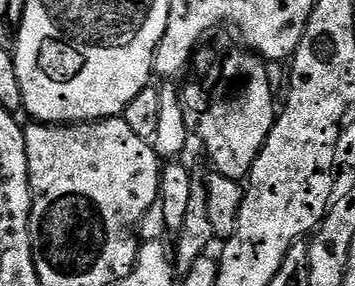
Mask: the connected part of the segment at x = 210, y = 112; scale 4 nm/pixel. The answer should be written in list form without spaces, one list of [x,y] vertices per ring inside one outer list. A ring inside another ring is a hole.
[[[250,50],[243,52],[231,52],[223,60],[223,69],[219,72],[219,81],[206,88],[203,84],[182,85],[179,97],[181,98],[181,110],[185,110],[185,126],[188,133],[193,134],[203,143],[207,156],[218,175],[225,178],[243,182],[251,172],[253,162],[257,162],[257,154],[265,146],[269,134],[275,125],[277,104],[275,108],[276,89],[271,88],[269,77],[266,74],[267,65],[261,56],[256,56]]]

